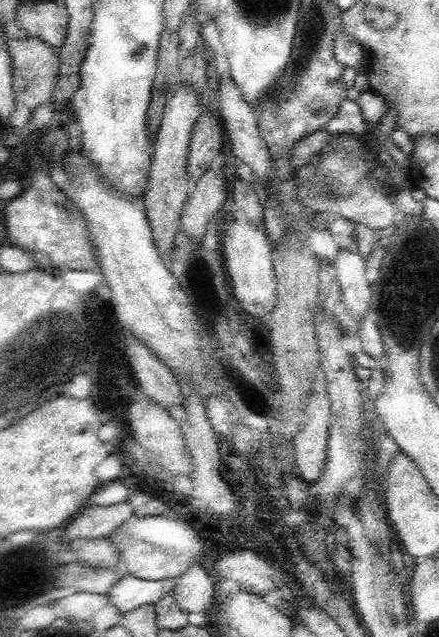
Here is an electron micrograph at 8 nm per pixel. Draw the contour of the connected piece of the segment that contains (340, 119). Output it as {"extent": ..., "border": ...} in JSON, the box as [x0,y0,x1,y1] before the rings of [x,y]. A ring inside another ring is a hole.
{"extent":[323,100,371,138],"border":[[[343,100],[339,112],[335,114],[333,120],[329,120],[329,124],[323,128],[323,132],[331,134],[331,136],[333,134],[339,134],[339,136],[347,134],[353,138],[361,138],[363,134],[369,134],[371,128],[365,122],[359,104],[353,100]]]}

